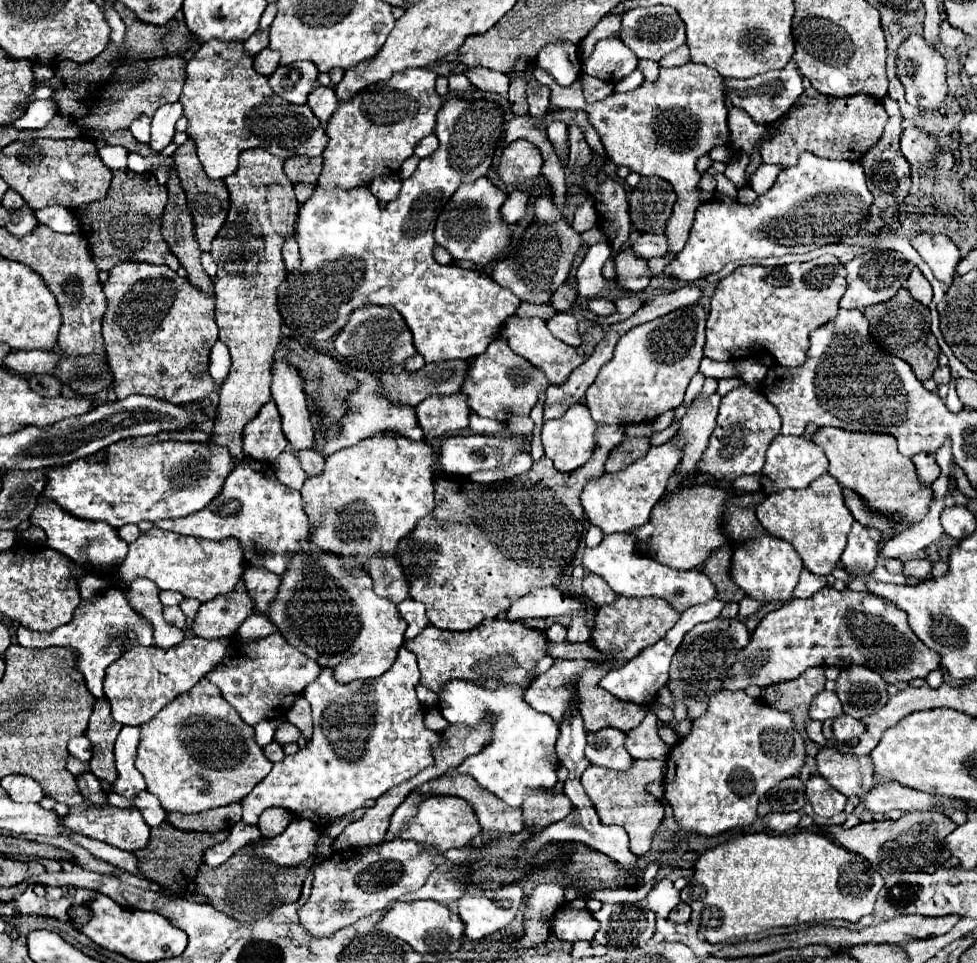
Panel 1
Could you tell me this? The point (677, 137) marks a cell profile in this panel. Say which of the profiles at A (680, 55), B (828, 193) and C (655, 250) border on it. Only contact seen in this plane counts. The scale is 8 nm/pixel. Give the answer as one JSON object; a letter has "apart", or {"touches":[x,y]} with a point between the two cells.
{"A":{"touches":[676,66]},"B":{"touches":[689,234]},"C":{"touches":[666,244]}}

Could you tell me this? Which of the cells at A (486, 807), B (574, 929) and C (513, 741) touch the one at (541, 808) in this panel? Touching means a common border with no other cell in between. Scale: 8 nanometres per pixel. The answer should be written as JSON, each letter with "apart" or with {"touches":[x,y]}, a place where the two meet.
{"A":{"touches":[523,817]},"B":"apart","C":{"touches":[533,791]}}

